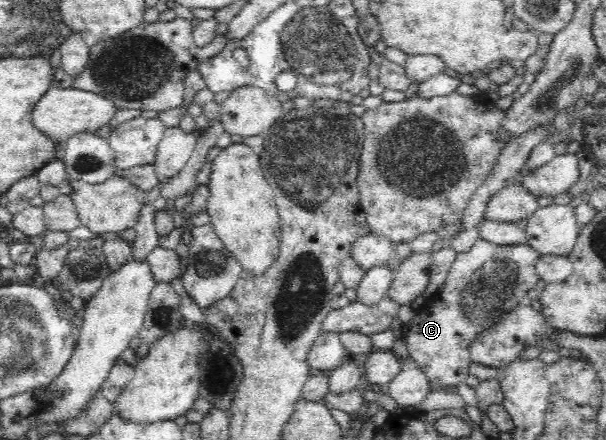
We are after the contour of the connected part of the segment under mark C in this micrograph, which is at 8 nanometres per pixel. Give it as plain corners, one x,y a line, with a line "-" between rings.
480,236
470,250
459,252
435,300
428,300
424,307
419,308
418,314
413,314
413,318
405,324
402,332
405,348
417,365
427,373
433,391
457,387
467,380
469,368
473,363
471,344
488,329
493,329
502,317
513,313
515,308
528,301
529,292
536,288
540,280
539,273
536,272
539,258
540,255
527,244
503,246
493,244

